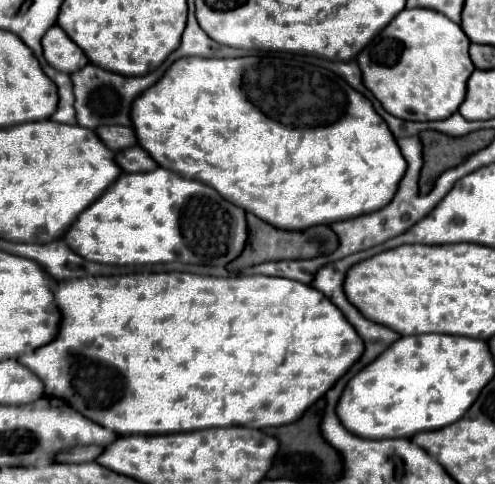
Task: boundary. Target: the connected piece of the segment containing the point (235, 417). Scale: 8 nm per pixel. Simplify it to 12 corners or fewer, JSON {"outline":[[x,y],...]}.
{"outline":[[283,277],[57,283],[19,357],[119,437],[297,421],[363,355]]}

